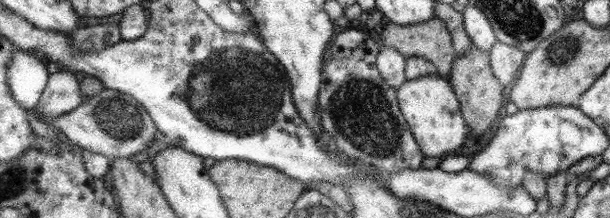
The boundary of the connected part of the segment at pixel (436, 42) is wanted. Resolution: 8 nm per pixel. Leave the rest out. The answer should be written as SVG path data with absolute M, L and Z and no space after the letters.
M438 17L420 25L397 26L383 22L379 41L394 48L404 58L417 56L426 59L436 67L440 77L448 77L451 73L456 57L452 36Z

